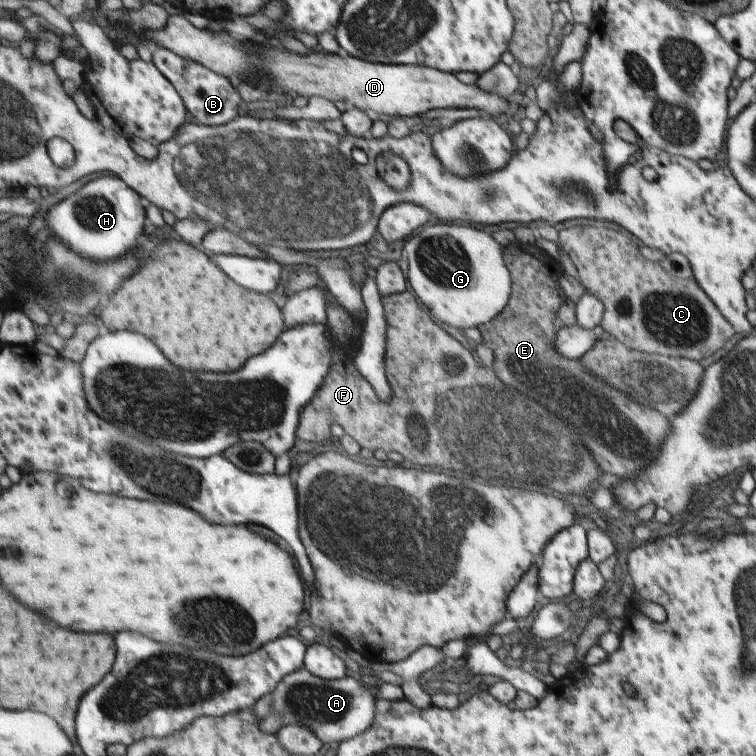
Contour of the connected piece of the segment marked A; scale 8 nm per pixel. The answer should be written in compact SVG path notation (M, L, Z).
M301 669L290 674L271 693L270 713L278 716L282 725L301 725L308 728L322 745L342 743L370 728L376 714L376 699L354 678L327 680Z

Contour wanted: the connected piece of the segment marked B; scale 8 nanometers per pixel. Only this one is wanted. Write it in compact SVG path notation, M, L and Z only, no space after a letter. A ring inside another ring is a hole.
M161 46L155 53L155 64L175 84L188 111L198 119L200 125L224 125L243 113L243 110L238 110L240 108L240 94L236 88L223 75L204 64L183 58L176 52Z

